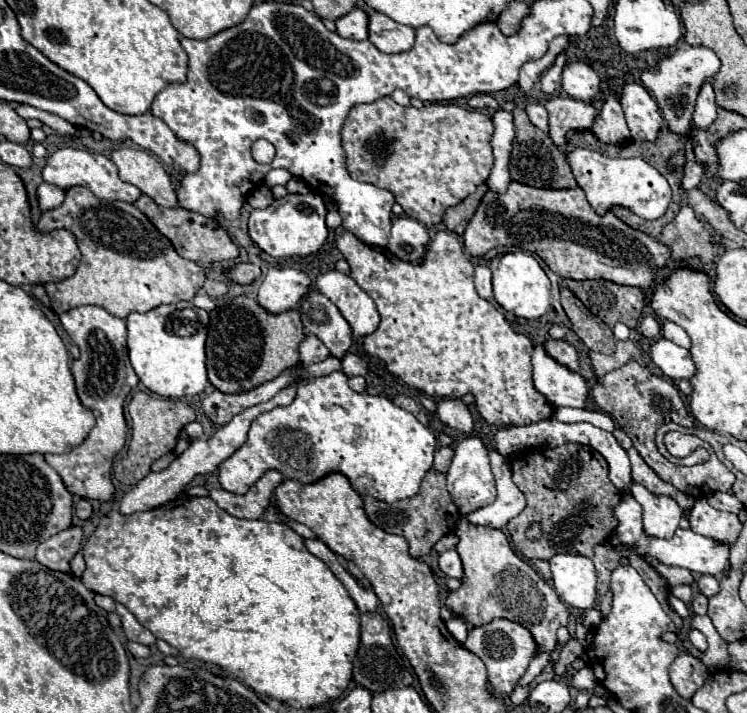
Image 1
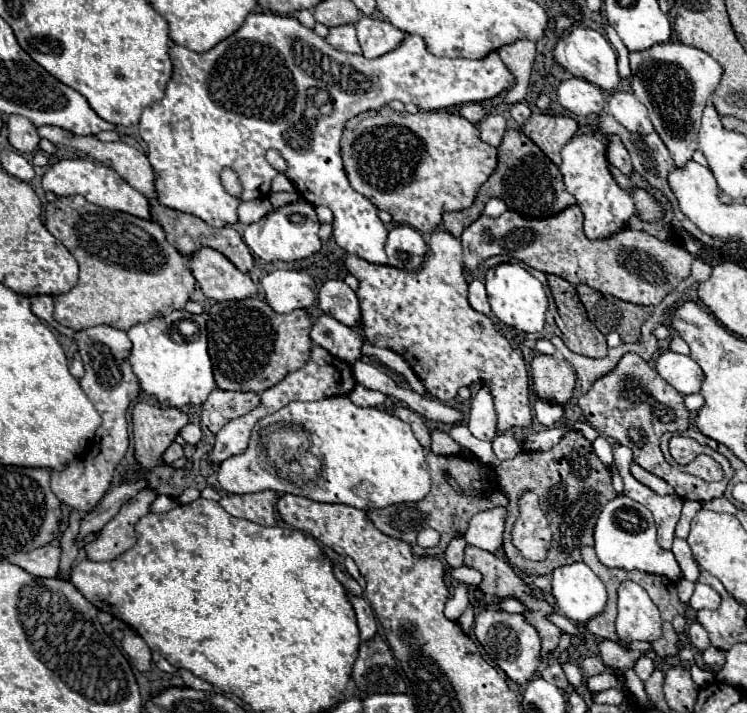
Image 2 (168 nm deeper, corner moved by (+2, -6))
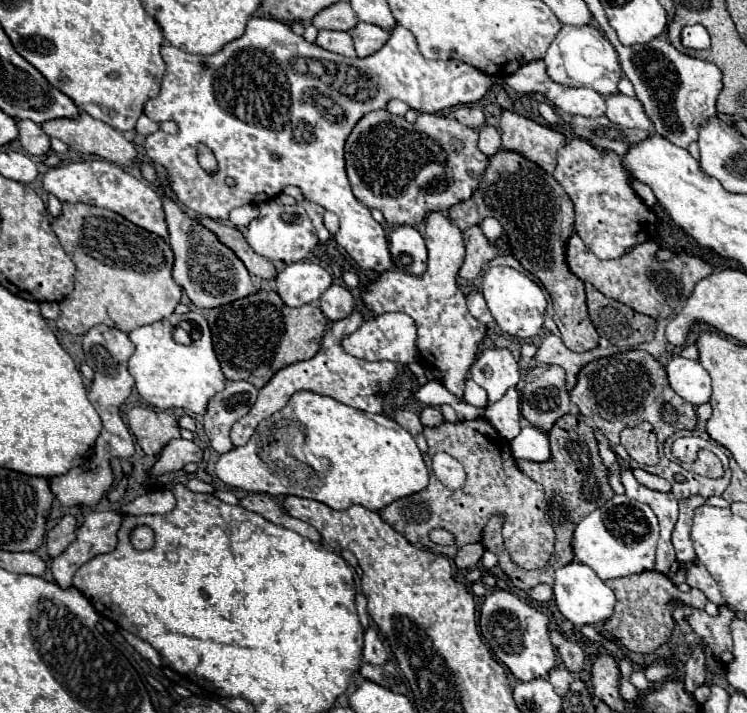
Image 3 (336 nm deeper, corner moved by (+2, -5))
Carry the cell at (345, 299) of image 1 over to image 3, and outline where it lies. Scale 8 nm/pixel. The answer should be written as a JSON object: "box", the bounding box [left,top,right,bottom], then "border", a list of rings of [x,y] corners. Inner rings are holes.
{"box":[321,285,355,321],"border":[[[331,285],[323,295],[321,295],[321,311],[325,313],[325,317],[329,321],[339,321],[351,315],[355,299],[351,295],[351,291],[343,285]]]}

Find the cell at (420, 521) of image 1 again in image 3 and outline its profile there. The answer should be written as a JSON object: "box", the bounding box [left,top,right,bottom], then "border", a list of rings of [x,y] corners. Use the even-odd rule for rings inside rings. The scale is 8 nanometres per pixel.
{"box":[379,417,555,569],"border":[[[483,417],[473,421],[457,421],[457,423],[443,421],[439,427],[423,427],[423,435],[429,445],[429,451],[425,455],[425,465],[429,467],[431,473],[429,485],[423,491],[397,499],[385,509],[381,509],[379,511],[381,519],[387,521],[395,531],[403,533],[407,541],[411,541],[413,545],[423,545],[433,553],[453,559],[463,545],[481,541],[487,521],[497,513],[505,517],[503,541],[511,561],[523,569],[545,567],[553,553],[555,531],[545,519],[543,487],[519,471],[513,453],[509,449],[509,441],[503,441],[501,437],[499,443],[499,433],[495,433],[493,425]],[[439,451],[453,455],[465,467],[467,483],[463,489],[451,491],[433,475],[431,459]],[[431,529],[451,531],[457,543],[451,547],[433,543],[429,539]]]}

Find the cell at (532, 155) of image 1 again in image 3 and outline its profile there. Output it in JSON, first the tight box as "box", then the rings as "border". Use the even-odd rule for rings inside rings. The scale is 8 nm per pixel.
{"box":[449,151,597,351],"border":[[[499,151],[489,159],[489,167],[485,169],[485,175],[479,181],[477,191],[471,195],[471,199],[457,203],[455,207],[449,209],[449,217],[453,219],[453,223],[465,231],[471,225],[481,225],[481,221],[485,217],[495,217],[501,225],[503,225],[503,233],[507,237],[507,245],[511,255],[529,271],[533,273],[543,287],[549,291],[551,299],[553,299],[553,309],[555,309],[554,321],[561,333],[561,339],[566,347],[571,351],[591,351],[597,347],[597,331],[591,325],[591,319],[587,315],[587,305],[585,305],[585,285],[579,277],[575,277],[567,265],[567,241],[569,237],[575,233],[573,229],[573,203],[567,197],[567,193],[563,191],[563,187],[551,177],[547,175],[541,167],[537,167],[535,163],[527,161],[525,157],[521,157],[519,153],[513,151]]]}

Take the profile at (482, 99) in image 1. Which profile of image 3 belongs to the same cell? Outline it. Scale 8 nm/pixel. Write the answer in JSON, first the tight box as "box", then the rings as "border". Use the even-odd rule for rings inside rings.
{"box":[455,105,485,129],"border":[[[463,105],[455,111],[455,119],[471,129],[479,129],[485,123],[483,111],[479,107],[471,107],[471,105]]]}

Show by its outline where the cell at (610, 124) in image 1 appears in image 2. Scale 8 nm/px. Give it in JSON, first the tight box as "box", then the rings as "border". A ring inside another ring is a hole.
{"box":[607,134,633,174],"border":[[[615,134],[607,136],[607,160],[617,166],[623,174],[629,174],[633,170],[627,148],[623,146],[623,142],[619,142],[619,138],[615,138]]]}

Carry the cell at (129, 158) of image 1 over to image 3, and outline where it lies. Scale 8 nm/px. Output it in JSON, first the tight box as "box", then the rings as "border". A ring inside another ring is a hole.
{"box":[41,113,135,165],"border":[[[81,113],[79,117],[75,119],[51,119],[51,121],[45,121],[41,125],[41,129],[49,135],[49,137],[57,137],[61,141],[65,141],[71,149],[79,151],[79,153],[93,153],[93,155],[99,155],[111,163],[117,163],[117,165],[131,165],[135,161],[135,147],[121,135],[121,131],[113,129],[111,125],[99,121],[99,119],[93,119],[91,115],[87,113]]]}

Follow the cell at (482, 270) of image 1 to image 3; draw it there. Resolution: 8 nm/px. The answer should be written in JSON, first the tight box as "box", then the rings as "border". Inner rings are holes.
{"box":[467,293,493,325],"border":[[[471,293],[471,295],[467,297],[467,307],[469,307],[469,313],[471,313],[477,321],[481,321],[483,325],[489,325],[489,323],[493,321],[493,317],[491,317],[491,313],[489,313],[489,309],[487,309],[485,299],[483,299],[481,293]]]}

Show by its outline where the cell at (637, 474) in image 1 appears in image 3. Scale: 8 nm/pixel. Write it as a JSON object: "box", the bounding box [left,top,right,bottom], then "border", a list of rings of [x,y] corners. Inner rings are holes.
{"box":[633,469,671,491],"border":[[[635,469],[633,475],[635,475],[635,479],[637,479],[641,485],[645,485],[645,487],[649,487],[649,489],[653,489],[653,491],[669,491],[669,489],[671,489],[671,485],[669,485],[663,477],[657,477],[657,475],[647,473],[647,471],[643,471],[643,469]]]}

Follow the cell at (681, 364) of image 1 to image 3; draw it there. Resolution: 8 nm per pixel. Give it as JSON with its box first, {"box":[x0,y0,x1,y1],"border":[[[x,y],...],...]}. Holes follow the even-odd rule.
{"box":[667,355,711,405],"border":[[[675,355],[667,365],[667,375],[673,391],[691,405],[703,405],[711,399],[711,379],[699,361],[689,361]]]}

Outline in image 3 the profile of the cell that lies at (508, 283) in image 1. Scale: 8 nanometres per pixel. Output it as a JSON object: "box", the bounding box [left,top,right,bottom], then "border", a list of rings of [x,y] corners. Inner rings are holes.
{"box":[483,267,547,339],"border":[[[511,267],[487,269],[483,275],[483,297],[487,301],[493,319],[505,333],[519,339],[531,339],[541,331],[545,319],[545,307],[547,307],[543,289],[535,281],[519,273],[517,269]]]}

